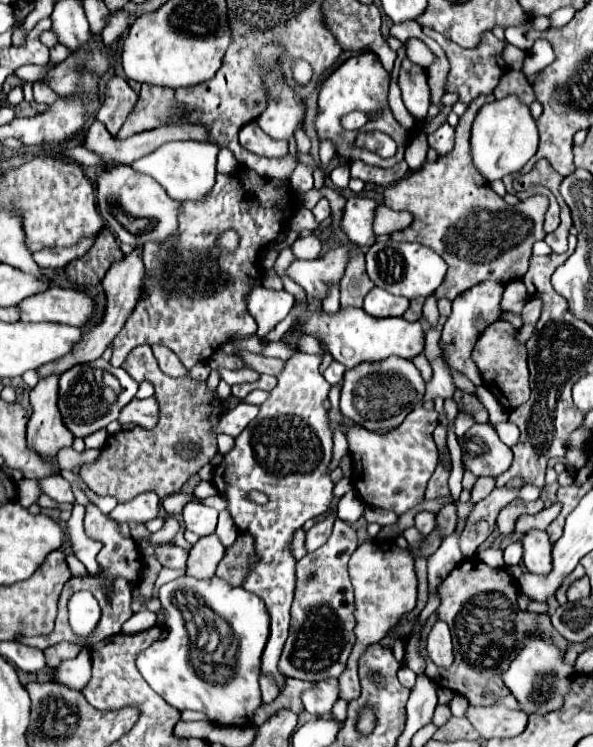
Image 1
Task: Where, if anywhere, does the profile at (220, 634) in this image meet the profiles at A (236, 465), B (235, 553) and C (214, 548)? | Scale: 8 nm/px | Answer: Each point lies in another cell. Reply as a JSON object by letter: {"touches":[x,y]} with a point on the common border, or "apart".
{"A":{"touches":[269,624]},"B":{"touches":[227,581]},"C":{"touches":[198,577]}}

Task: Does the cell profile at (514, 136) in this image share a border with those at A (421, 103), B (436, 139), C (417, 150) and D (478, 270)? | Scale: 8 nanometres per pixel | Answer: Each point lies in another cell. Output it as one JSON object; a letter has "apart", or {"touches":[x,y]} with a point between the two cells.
{"A":"apart","B":"apart","C":"apart","D":{"touches":[469,143]}}

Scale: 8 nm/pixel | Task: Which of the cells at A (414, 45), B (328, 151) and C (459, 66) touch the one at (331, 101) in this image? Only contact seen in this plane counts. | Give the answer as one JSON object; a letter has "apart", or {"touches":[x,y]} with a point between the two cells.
{"A":"apart","B":{"touches":[332,142]},"C":"apart"}

